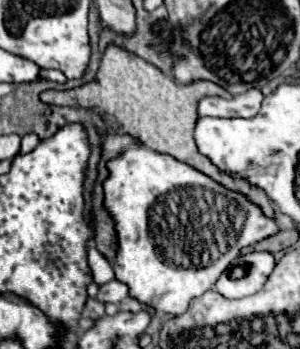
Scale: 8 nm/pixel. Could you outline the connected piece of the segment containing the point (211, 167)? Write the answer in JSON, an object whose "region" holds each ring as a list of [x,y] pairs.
{"region":[[[108,45],[96,79],[88,81],[80,87],[68,89],[68,91],[42,91],[40,99],[48,105],[70,105],[70,107],[90,107],[94,109],[106,125],[114,127],[118,133],[130,133],[134,137],[138,137],[138,141],[142,141],[142,145],[158,151],[158,153],[166,153],[172,155],[174,159],[192,165],[194,169],[206,173],[208,177],[214,177],[218,183],[226,185],[228,189],[246,193],[246,197],[250,197],[250,201],[258,201],[258,205],[262,205],[264,213],[268,217],[274,215],[274,209],[270,205],[268,195],[252,185],[248,179],[242,177],[230,177],[228,173],[222,173],[208,157],[204,157],[196,143],[194,143],[194,125],[198,121],[198,97],[204,95],[220,95],[220,97],[232,97],[230,93],[226,93],[226,89],[222,89],[220,85],[212,83],[212,81],[192,81],[186,85],[176,83],[170,75],[164,75],[158,67],[154,67],[152,63],[144,61],[142,57],[116,47],[116,45]]]}

